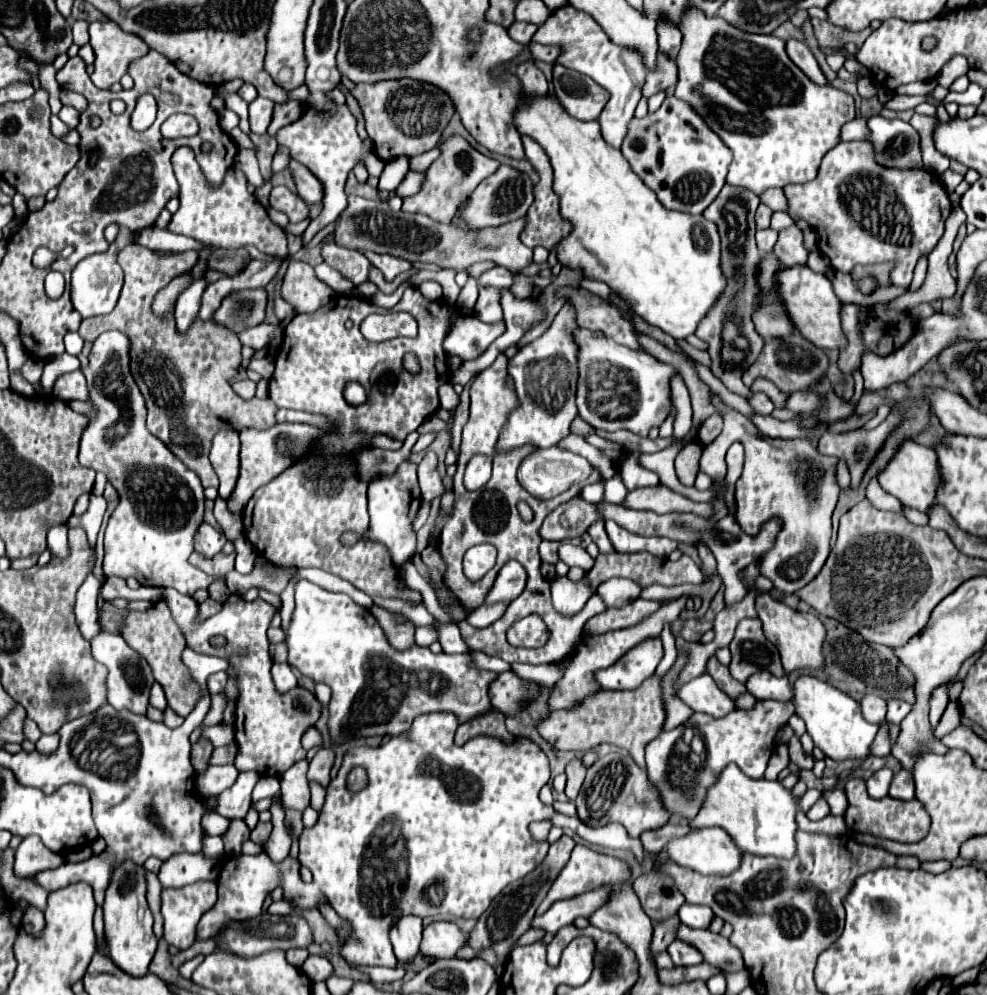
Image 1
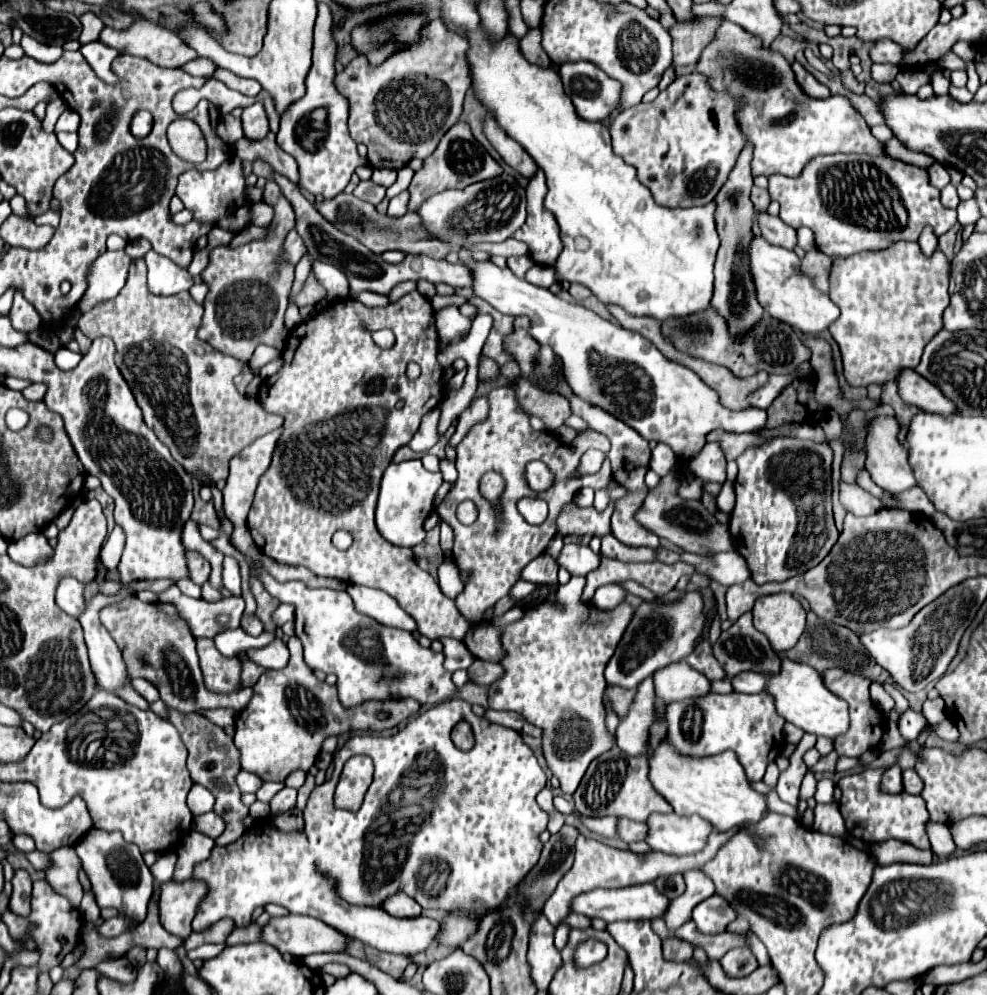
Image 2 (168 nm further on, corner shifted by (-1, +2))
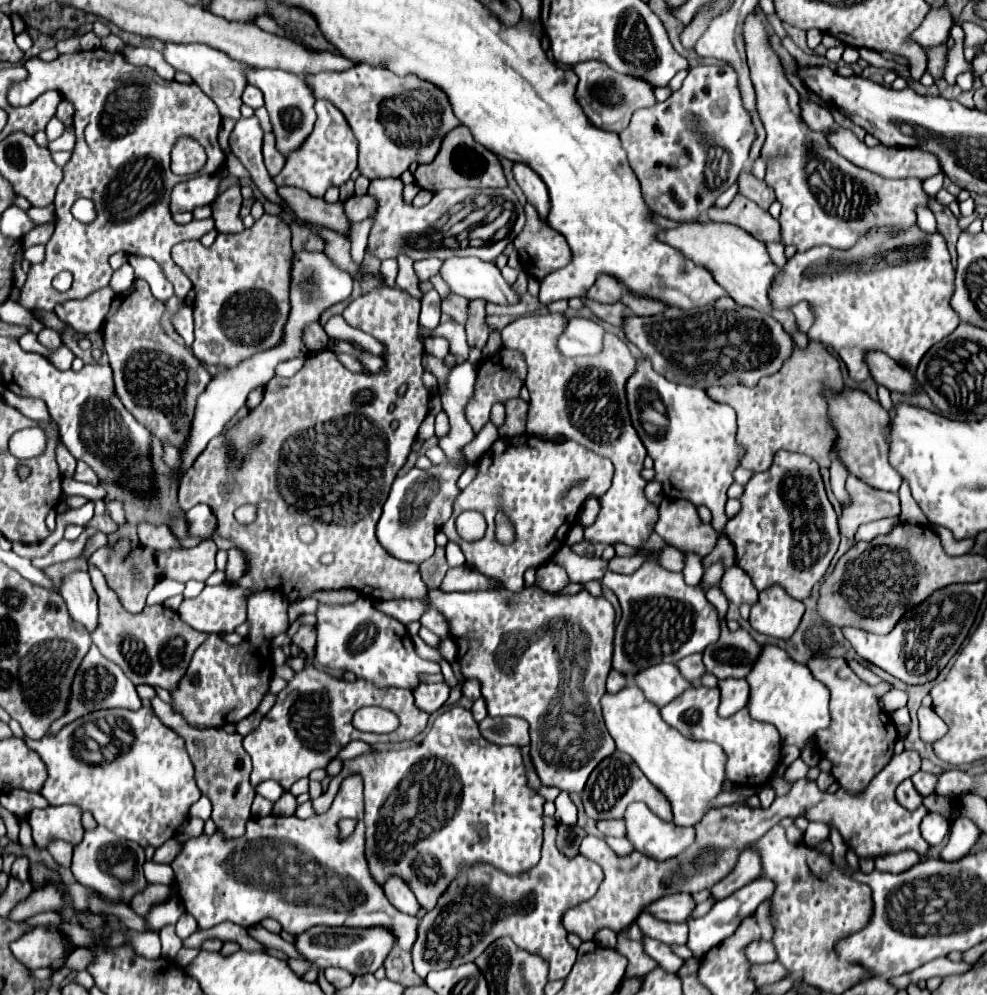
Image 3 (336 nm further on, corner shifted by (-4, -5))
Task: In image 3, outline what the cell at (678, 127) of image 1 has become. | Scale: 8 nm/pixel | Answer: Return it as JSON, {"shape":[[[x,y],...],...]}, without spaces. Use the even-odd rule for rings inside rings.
{"shape":[[[714,64],[692,68],[680,90],[672,92],[666,102],[638,110],[618,136],[622,148],[626,150],[630,168],[640,180],[648,208],[676,222],[692,222],[712,208],[716,198],[738,180],[756,132],[748,112],[742,106],[740,90],[736,86],[736,72],[726,64]]]}

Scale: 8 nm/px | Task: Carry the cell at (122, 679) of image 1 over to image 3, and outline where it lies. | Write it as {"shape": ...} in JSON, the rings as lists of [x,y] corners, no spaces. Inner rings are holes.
{"shape":[[[88,572],[68,574],[60,586],[60,596],[66,602],[72,620],[82,624],[88,632],[94,632],[98,624],[98,598]]]}

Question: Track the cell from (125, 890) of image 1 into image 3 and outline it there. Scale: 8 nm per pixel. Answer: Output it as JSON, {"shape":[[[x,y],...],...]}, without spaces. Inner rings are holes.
{"shape":[[[98,826],[90,832],[84,832],[84,840],[74,848],[74,858],[72,858],[72,874],[74,878],[104,898],[120,904],[130,904],[130,900],[144,892],[148,886],[148,880],[144,880],[144,848],[140,848],[136,842],[122,840],[114,836],[110,830],[104,826]]]}

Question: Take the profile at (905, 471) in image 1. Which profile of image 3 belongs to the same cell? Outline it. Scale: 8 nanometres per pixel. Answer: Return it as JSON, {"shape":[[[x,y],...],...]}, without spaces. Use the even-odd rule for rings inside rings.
{"shape":[[[844,390],[842,394],[832,394],[830,416],[834,426],[838,428],[838,438],[834,442],[834,448],[838,448],[838,456],[846,464],[848,472],[856,474],[862,482],[866,482],[872,488],[898,492],[902,478],[888,462],[890,412],[860,390]]]}

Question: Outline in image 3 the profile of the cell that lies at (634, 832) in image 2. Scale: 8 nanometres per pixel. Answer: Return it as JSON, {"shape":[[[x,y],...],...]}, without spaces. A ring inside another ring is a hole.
{"shape":[[[602,820],[598,822],[598,830],[604,836],[614,836],[614,838],[624,838],[624,820]]]}

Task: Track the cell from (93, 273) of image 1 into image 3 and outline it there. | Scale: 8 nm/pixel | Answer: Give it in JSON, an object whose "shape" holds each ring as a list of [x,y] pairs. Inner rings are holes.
{"shape":[[[122,264],[114,274],[112,274],[112,280],[110,280],[110,288],[116,292],[116,294],[122,294],[126,292],[134,282],[134,272],[132,268],[126,264]]]}

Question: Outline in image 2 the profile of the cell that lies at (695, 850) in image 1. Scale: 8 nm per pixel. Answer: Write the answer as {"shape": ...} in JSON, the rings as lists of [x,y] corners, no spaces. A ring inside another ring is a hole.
{"shape":[[[651,813],[647,819],[645,843],[653,851],[669,855],[693,855],[705,847],[713,827],[697,815],[679,817],[675,813]]]}

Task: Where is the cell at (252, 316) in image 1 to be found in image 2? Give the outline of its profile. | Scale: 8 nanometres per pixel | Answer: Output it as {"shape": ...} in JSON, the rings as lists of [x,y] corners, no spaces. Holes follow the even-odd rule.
{"shape":[[[267,181],[263,201],[273,207],[275,215],[267,231],[267,239],[253,239],[239,247],[219,245],[209,251],[209,265],[203,269],[201,279],[209,287],[203,301],[205,313],[197,337],[221,353],[227,353],[247,363],[257,345],[283,349],[289,329],[285,327],[285,309],[293,285],[295,265],[281,259],[283,241],[295,227],[293,207],[281,197],[275,181]]]}

